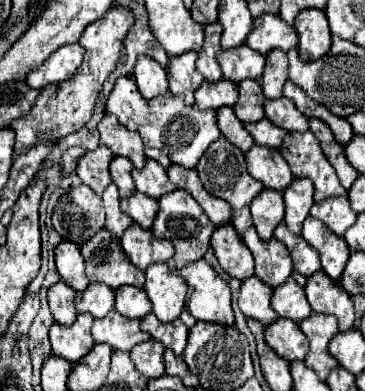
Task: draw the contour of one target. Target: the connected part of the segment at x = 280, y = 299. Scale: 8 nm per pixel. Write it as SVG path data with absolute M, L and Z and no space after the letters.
M290 277L284 285L276 287L274 289L274 295L272 295L272 309L280 315L280 317L286 317L286 319L292 319L292 321L302 321L302 319L308 319L312 315L312 309L304 297L304 289L296 283L294 277Z

